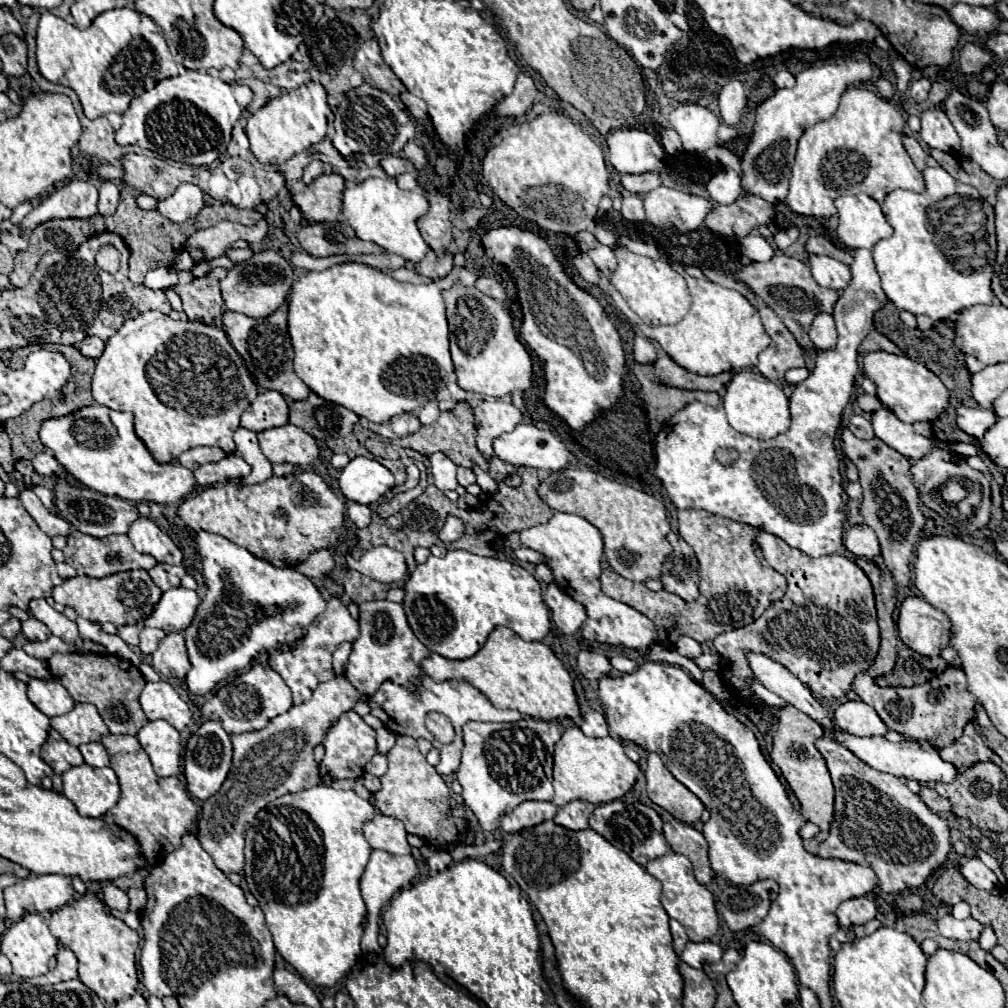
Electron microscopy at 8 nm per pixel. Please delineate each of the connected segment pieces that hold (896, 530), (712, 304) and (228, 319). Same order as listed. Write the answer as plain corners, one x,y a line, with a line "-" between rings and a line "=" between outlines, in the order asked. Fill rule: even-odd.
846,426
842,428
842,442
844,442
846,456
858,468
858,480
864,488
864,500
860,506
864,522
876,532
880,540
882,558
894,584
908,586
912,578
910,560
914,556
914,546
920,540
920,530
924,526
924,516
918,508
918,502
920,502
918,492
910,476
910,462
900,452
886,446
880,438
860,440
=
686,276
686,280
692,294
692,306
688,314
672,326
646,326
616,290
607,293
607,298
620,313
642,330
646,338
656,340
662,350
672,360
676,360
676,364
688,368
688,372
696,372
698,376
716,376
720,372
752,368
758,354
770,344
770,336
764,332
758,310
736,290
722,288
708,282
706,278
696,280
692,276
=
282,304
274,314
270,314
264,320
254,320
240,312
226,310
222,316
222,324
224,324
224,332
230,340
230,344
242,356
248,372
252,374
252,378
256,380
256,384
260,388
276,390
282,396
292,398
292,400
306,400
310,394
310,388
292,370
294,350
292,350
290,336
288,336
286,316
288,316
288,304

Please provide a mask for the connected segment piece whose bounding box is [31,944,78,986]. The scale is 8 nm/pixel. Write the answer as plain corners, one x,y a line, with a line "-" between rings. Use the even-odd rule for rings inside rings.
64,944
58,946
56,954
56,967
47,974
31,978
31,984
34,986
46,986
56,984
56,982
72,980
78,976
76,970
76,956
70,948
64,948

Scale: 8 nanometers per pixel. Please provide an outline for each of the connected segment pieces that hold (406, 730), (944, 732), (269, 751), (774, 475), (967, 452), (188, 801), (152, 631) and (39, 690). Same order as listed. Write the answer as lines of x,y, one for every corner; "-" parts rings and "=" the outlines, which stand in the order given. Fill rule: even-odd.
422,676
422,684
418,686
418,690
410,690
406,686
394,684
390,680
386,680
378,692
374,696
368,698
368,706
372,708
370,714
374,714
376,718
380,718
384,722
384,726
388,730
392,730
394,734
408,734
412,738
426,738
432,742
432,746
440,752
440,764
436,766
438,774
442,776
452,776
458,766
460,766
460,756
462,756
462,726
470,720
478,720
478,722
516,722
522,718
520,712
516,710
498,710
490,704
490,700
480,694
474,686
470,686
468,682
460,682
460,680
448,680
448,682
434,682
428,676
-
428,712
442,712
452,720
452,726
456,730
456,736
450,744
442,744
438,742
424,726
426,714
=
952,666
946,668
940,676
934,676
932,680
912,688
882,688
872,680
872,676
862,672
854,678
852,688
862,702
870,704
878,712
890,730
912,736
916,740
928,740
938,748
950,746
960,738
966,722
972,720
976,706
976,698
966,690
966,674
962,668
=
336,676
322,682
310,702
292,706
286,714
276,716
266,728
256,732
232,734
234,760
220,792
210,796
202,806
202,818
198,820
198,840
202,848
212,856
214,864
224,872
242,872
244,868
244,836
252,826
254,816
272,800
288,794
312,788
320,782
318,764
314,760
314,746
318,746
330,726
356,702
364,700
346,676
=
856,250
850,272
852,280
848,282
848,288
842,290
832,312
838,330
836,348
818,350
812,374
794,388
790,396
792,424
788,432
768,442
738,434
728,424
722,406
714,408
702,402
688,404
662,426
656,436
656,478
662,482
676,508
706,510
716,516
750,524
782,538
788,546
798,548
812,558
844,550
842,534
846,508
834,438
842,410
854,388
858,346
874,328
874,312
886,302
870,250
-
718,448
734,448
738,452
736,464
730,468
718,464
714,460
-
784,450
792,454
796,472
792,472
792,462
784,462
-
760,456
764,456
760,462
762,474
754,470
=
954,442
954,444
950,444
950,452
956,452
958,456
968,458
968,456
976,454
976,446
974,444
964,444
964,442
=
108,734
108,736
102,736
100,742
108,750
110,766
120,780
120,800
116,802
114,808
110,808
102,816
102,820
106,824
116,824
122,830
126,830
128,834
132,834
136,838
136,842
140,844
140,854
148,860
148,864
144,868
136,870
132,874
132,878
120,876
116,880
108,880
106,884
114,884
120,890
142,888
144,878
150,874
150,868
154,864
158,864
160,860
164,860
164,856
168,856
168,852
174,852
176,848
180,848
182,836
188,834
192,830
192,824
196,822
198,808
192,802
192,798
188,796
184,784
176,776
162,778
154,772
150,758
142,750
136,736
=
142,628
142,632
140,632
140,644
138,644
138,648
142,650
142,654
152,654
156,648
158,648
158,642
164,638
166,634
162,632
162,630
158,630
158,628
=
30,678
28,682
30,702
46,716
60,716
74,708
74,700
68,690
54,678

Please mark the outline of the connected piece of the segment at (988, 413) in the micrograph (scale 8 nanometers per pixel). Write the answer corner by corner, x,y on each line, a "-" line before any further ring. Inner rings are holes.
960,406
956,410
956,426
962,432
966,432
966,434
978,438
978,440
982,440
986,430
990,426
994,426
996,420
998,420
996,414
992,410
984,410
984,408
966,408
966,406

